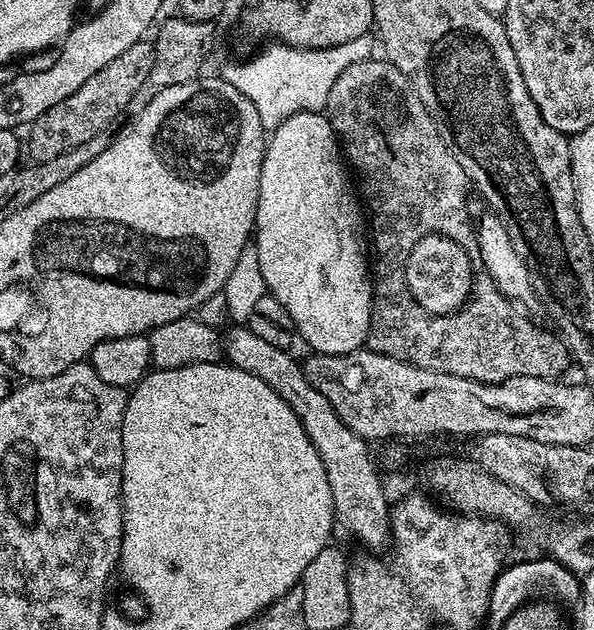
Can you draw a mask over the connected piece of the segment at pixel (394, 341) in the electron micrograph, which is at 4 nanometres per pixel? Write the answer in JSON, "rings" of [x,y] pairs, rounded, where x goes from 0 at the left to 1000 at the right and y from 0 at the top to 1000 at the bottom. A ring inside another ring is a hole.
{"rings":[[[640,416],[630,424],[630,476],[623,486],[623,514],[616,530],[614,549],[633,560],[646,560],[646,567],[667,567],[667,573],[680,573],[700,579],[707,586],[734,586],[741,592],[761,592],[768,598],[788,598],[795,605],[810,608],[845,608],[862,598],[909,598],[933,602],[953,581],[961,581],[963,571],[951,543],[931,524],[918,525],[904,519],[892,500],[880,497],[877,503],[855,503],[848,513],[832,506],[795,506],[795,513],[778,513],[778,503],[763,500],[729,500],[714,492],[694,468],[682,468],[678,462],[667,462],[663,449],[670,448],[667,435],[652,416]]]}

